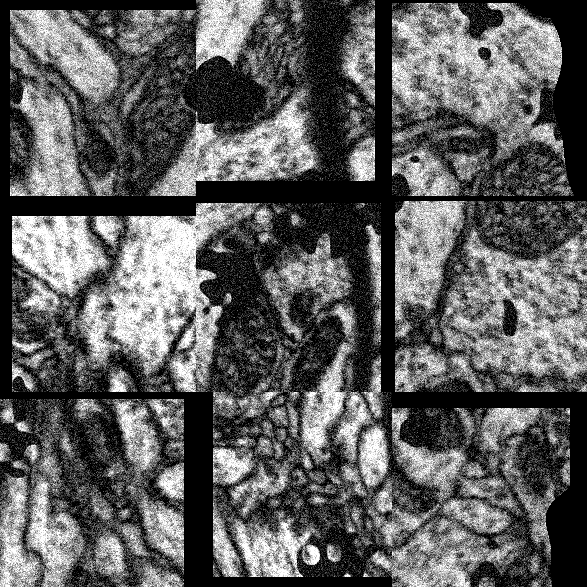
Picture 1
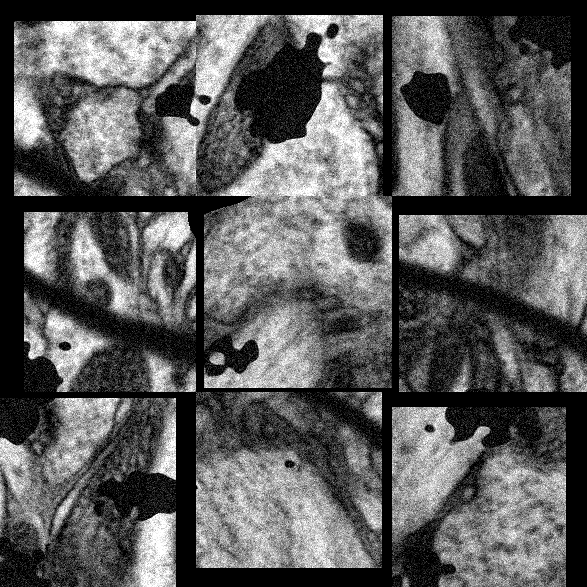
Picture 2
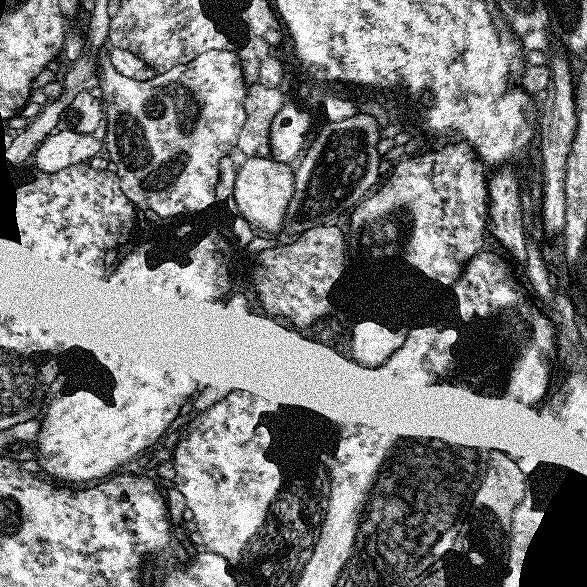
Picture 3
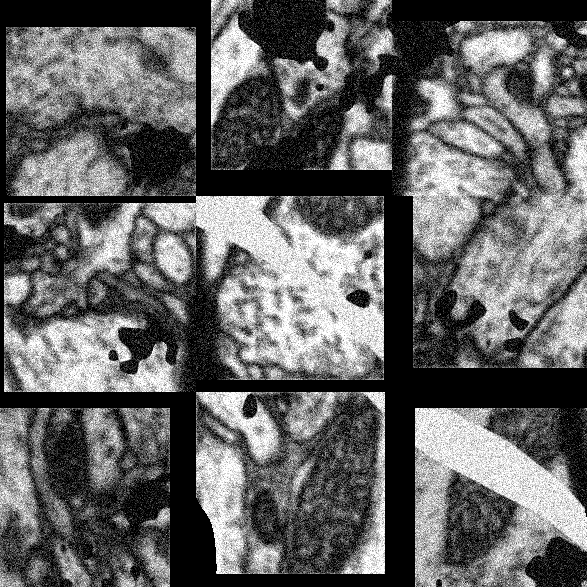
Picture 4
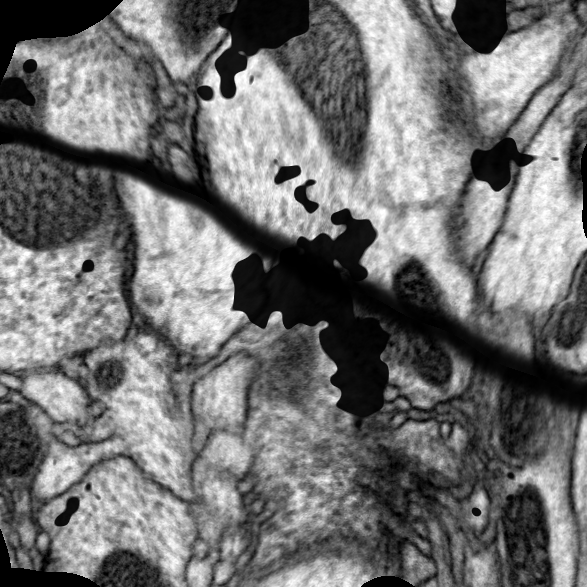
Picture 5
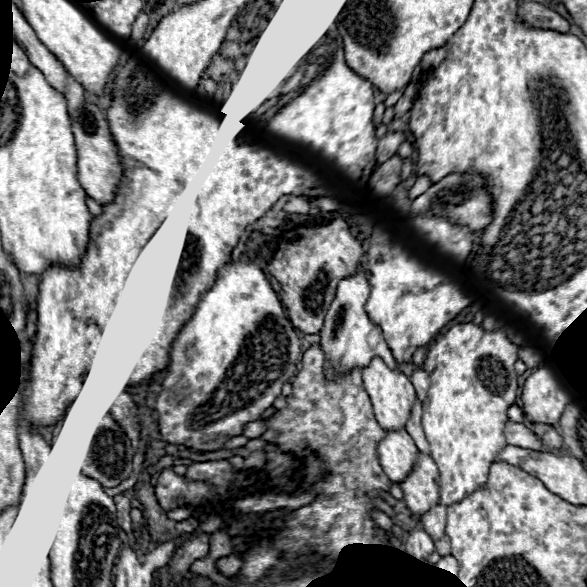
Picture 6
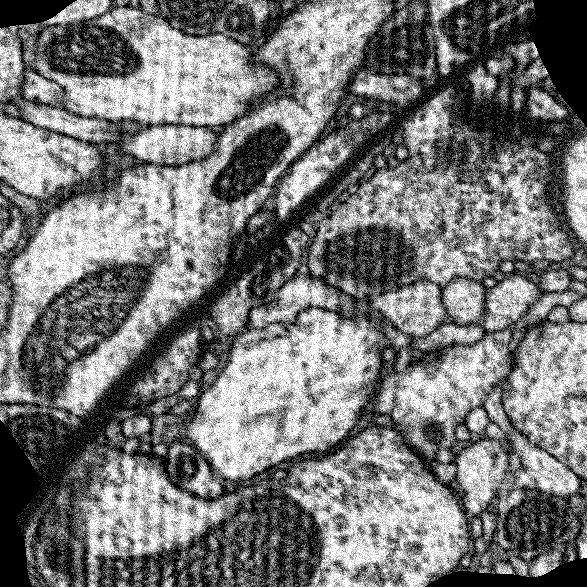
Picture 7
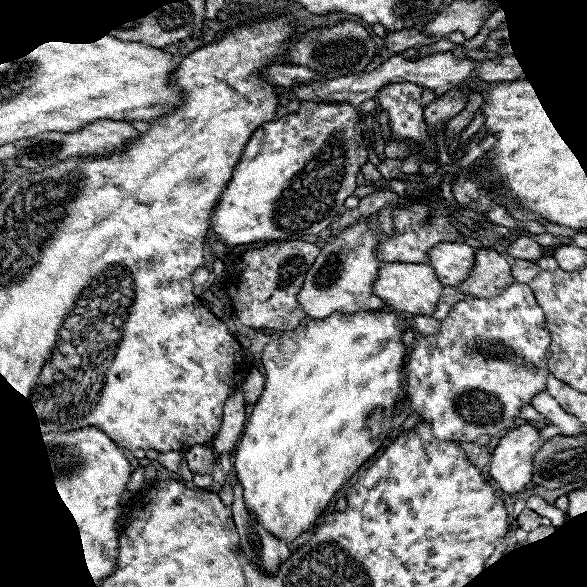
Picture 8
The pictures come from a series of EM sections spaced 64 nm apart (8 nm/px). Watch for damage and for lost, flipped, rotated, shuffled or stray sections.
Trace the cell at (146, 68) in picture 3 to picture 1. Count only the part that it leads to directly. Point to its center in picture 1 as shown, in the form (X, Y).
(473, 512)

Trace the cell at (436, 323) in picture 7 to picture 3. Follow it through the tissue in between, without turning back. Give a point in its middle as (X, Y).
(262, 187)

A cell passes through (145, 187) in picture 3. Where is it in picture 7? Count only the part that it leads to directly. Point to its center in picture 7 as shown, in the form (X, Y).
(427, 403)

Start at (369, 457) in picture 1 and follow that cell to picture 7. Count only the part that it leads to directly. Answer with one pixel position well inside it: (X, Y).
(464, 299)

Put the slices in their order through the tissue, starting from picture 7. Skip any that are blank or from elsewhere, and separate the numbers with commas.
7, 5, 6, 8, 1, 4, 2, 3

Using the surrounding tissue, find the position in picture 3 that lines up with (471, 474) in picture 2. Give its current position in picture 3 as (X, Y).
(107, 275)

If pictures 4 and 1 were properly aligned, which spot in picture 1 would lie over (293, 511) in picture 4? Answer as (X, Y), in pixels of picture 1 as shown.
(121, 131)

